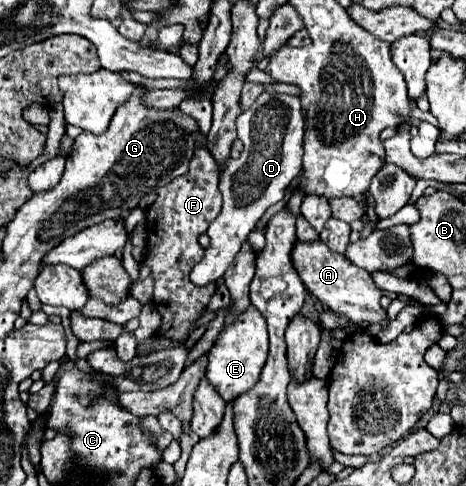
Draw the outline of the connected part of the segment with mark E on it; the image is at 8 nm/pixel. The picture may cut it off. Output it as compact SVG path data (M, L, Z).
M250 306L246 312L240 314L240 318L232 326L222 328L220 336L216 338L216 342L208 354L210 364L206 370L206 378L226 402L232 402L240 394L250 390L250 386L254 386L254 382L258 382L258 378L262 374L262 366L266 364L266 358L268 358L266 322L264 322L262 314L258 314L258 310L254 306Z

